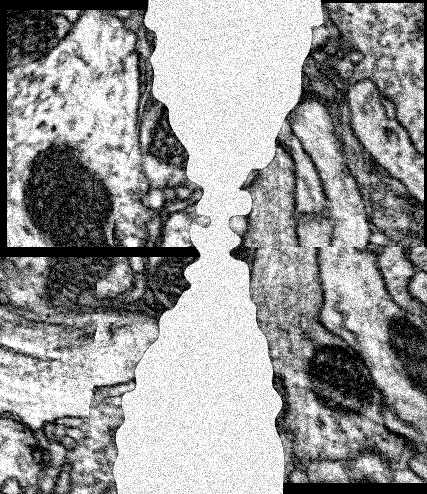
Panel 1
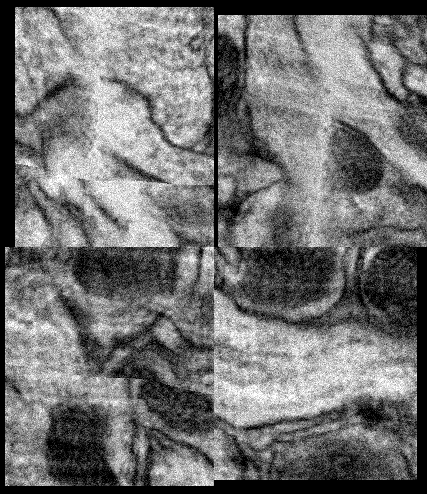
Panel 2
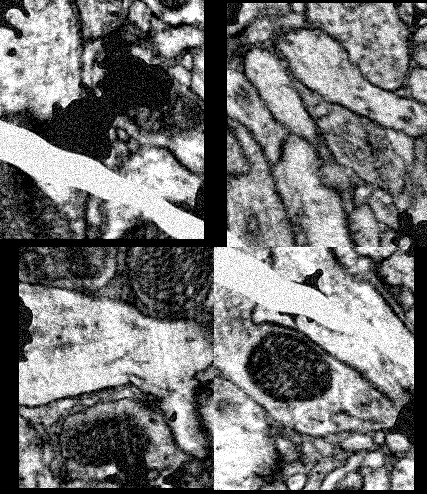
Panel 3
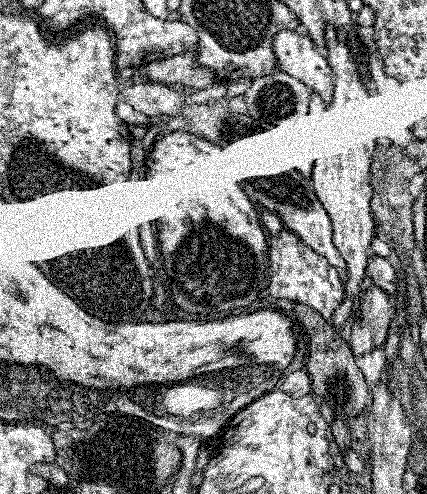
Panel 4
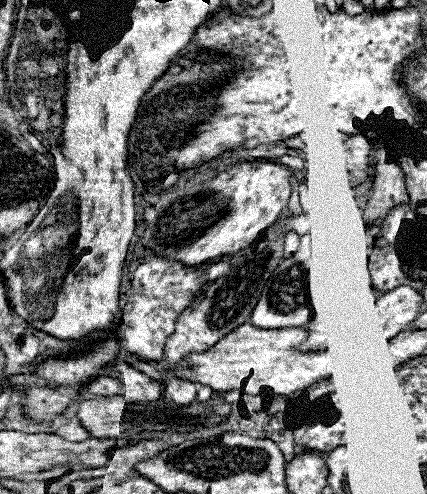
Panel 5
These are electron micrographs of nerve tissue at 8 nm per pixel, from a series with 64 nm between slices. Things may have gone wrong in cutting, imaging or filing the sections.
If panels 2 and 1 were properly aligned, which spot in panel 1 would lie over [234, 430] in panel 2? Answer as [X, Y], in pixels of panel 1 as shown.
[32, 426]

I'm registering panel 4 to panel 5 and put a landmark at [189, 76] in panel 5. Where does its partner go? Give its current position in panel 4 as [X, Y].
[3, 179]

